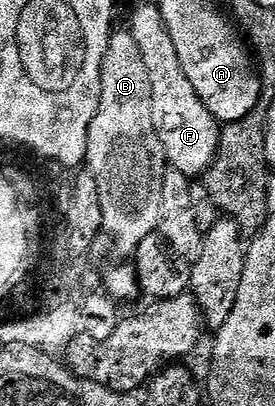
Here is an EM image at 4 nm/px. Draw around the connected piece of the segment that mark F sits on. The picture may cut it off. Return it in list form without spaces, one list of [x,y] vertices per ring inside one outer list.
[[[167,34],[166,46],[139,48],[152,86],[151,112],[156,114],[158,129],[161,131],[160,139],[167,150],[169,167],[189,178],[195,178],[201,172],[202,175],[209,173],[218,153],[220,125],[204,106],[204,102],[200,102],[196,90],[192,90],[192,82],[188,82],[188,74],[184,74],[184,66],[180,66],[176,46],[172,46],[172,34]]]

